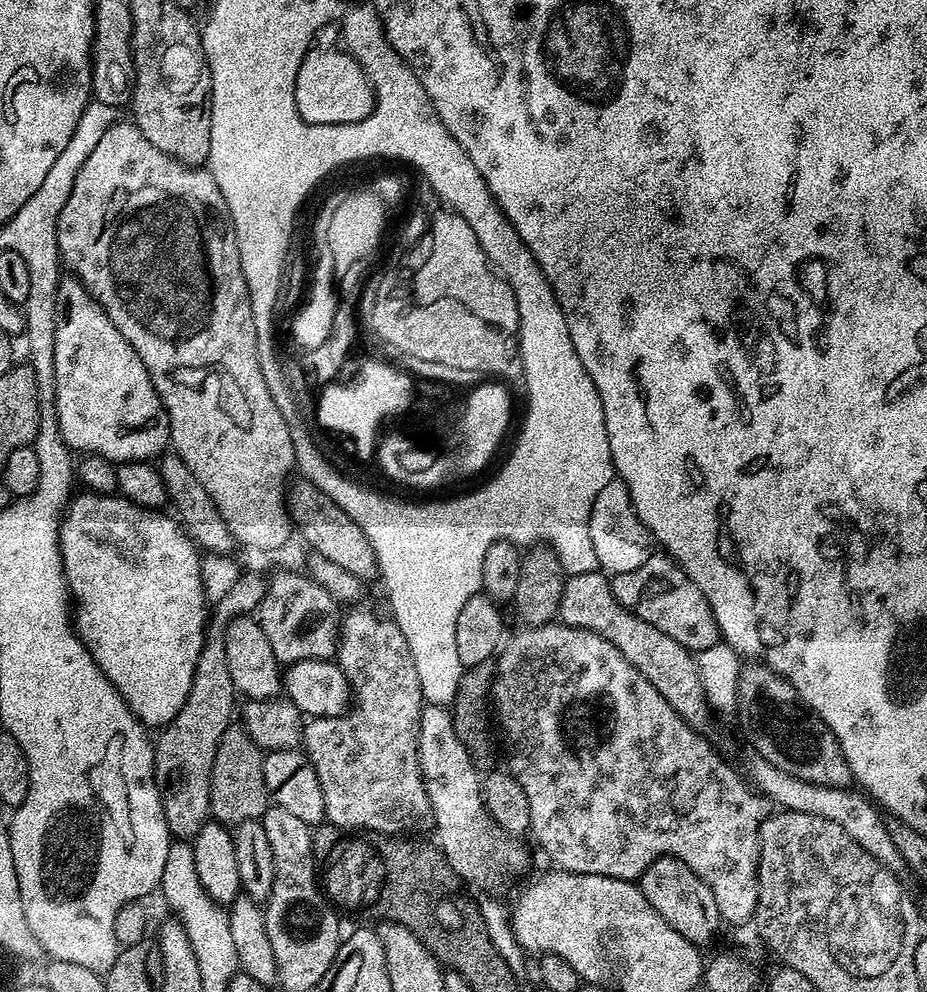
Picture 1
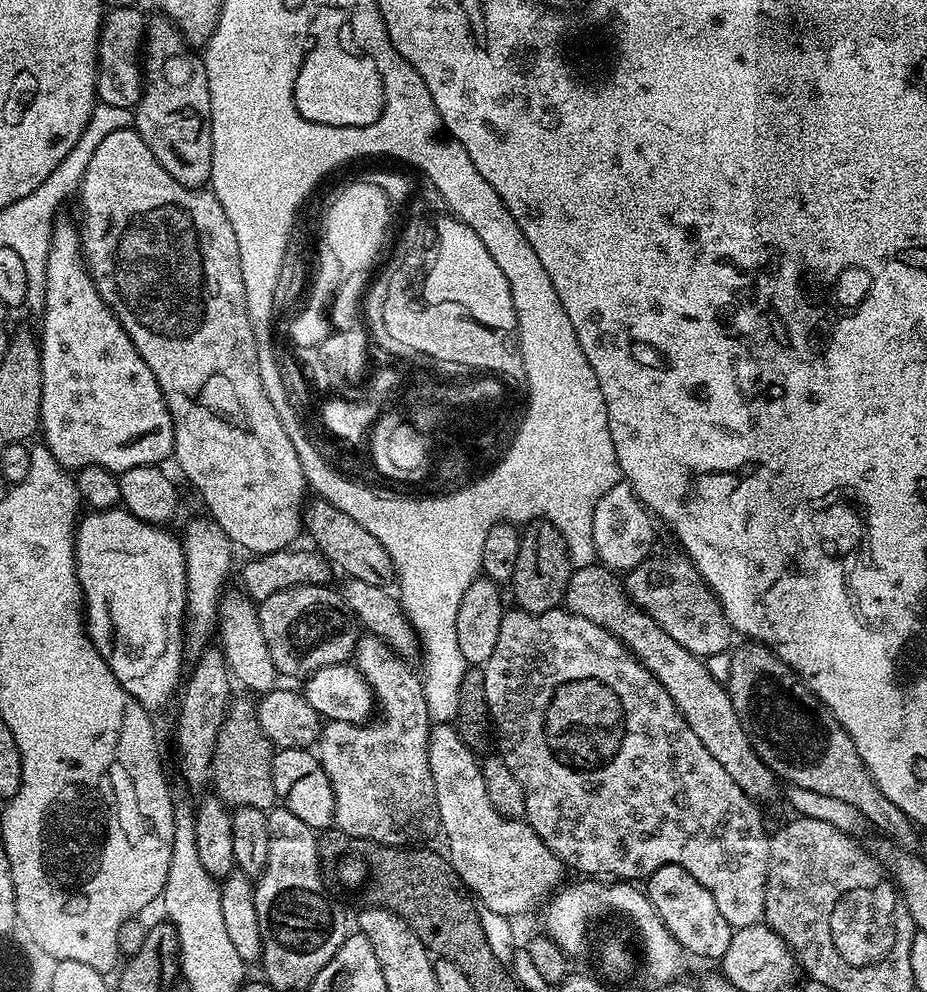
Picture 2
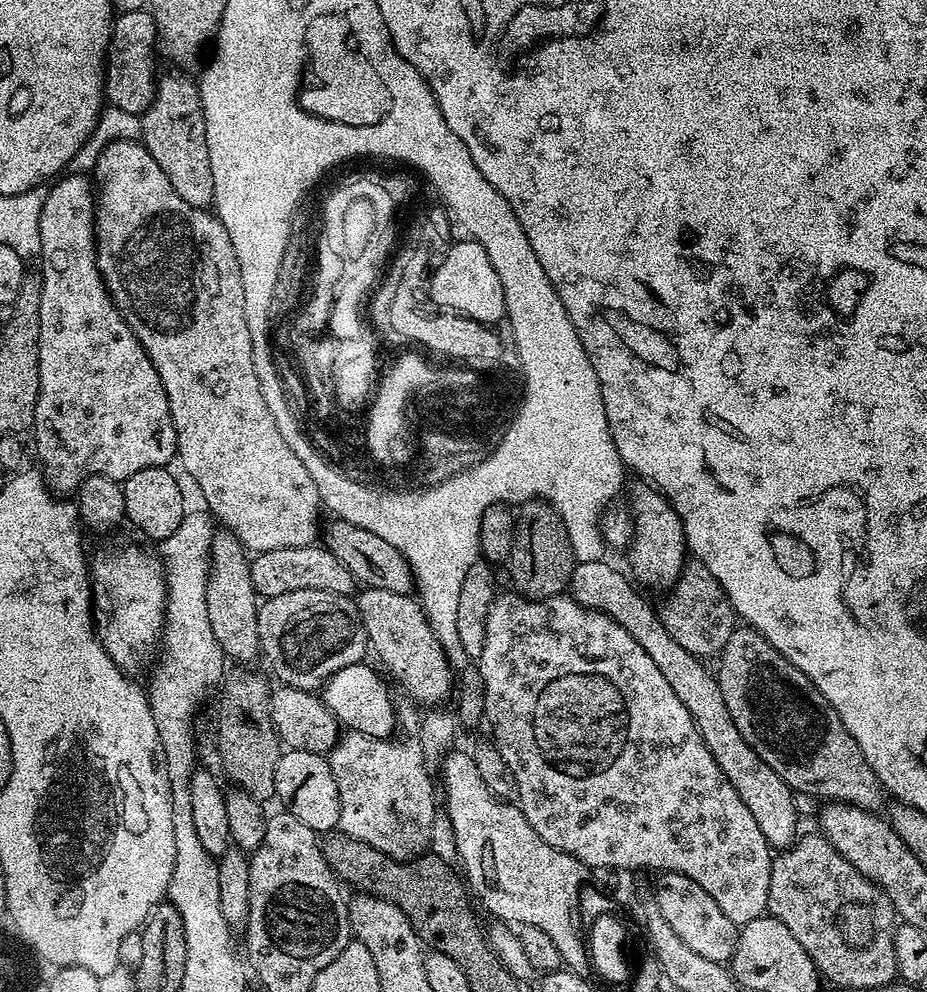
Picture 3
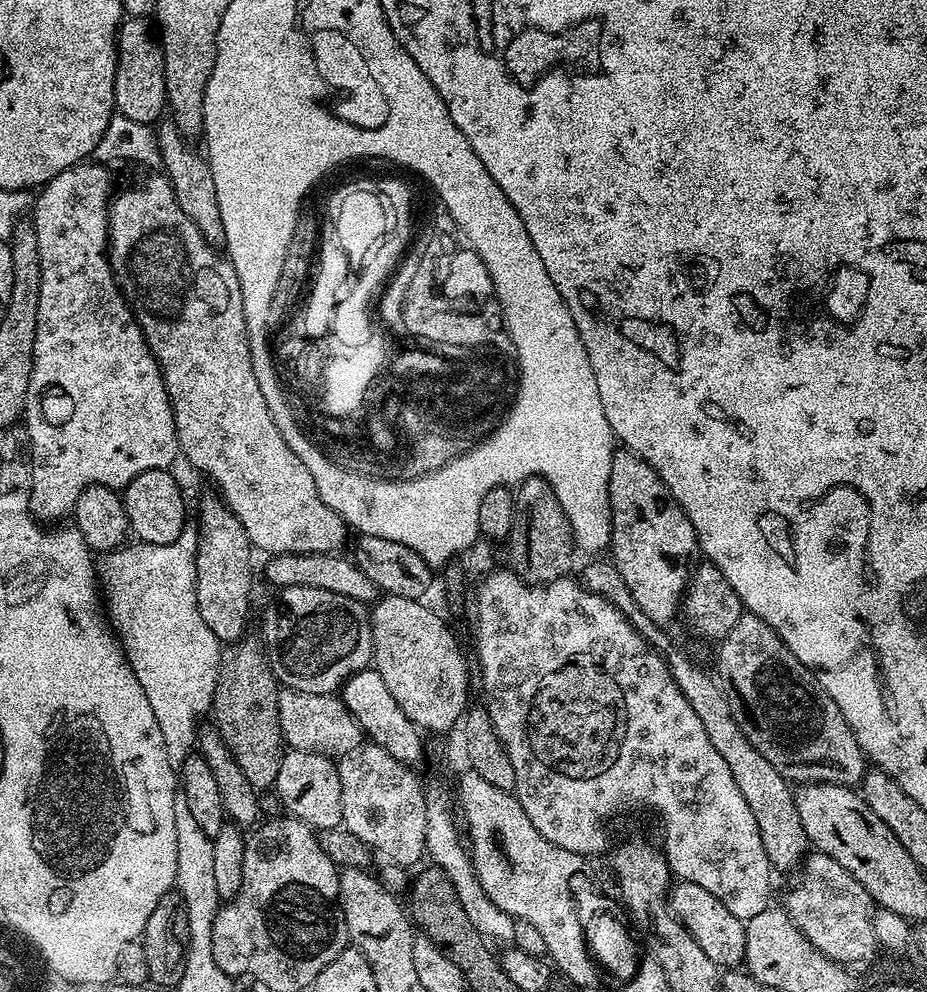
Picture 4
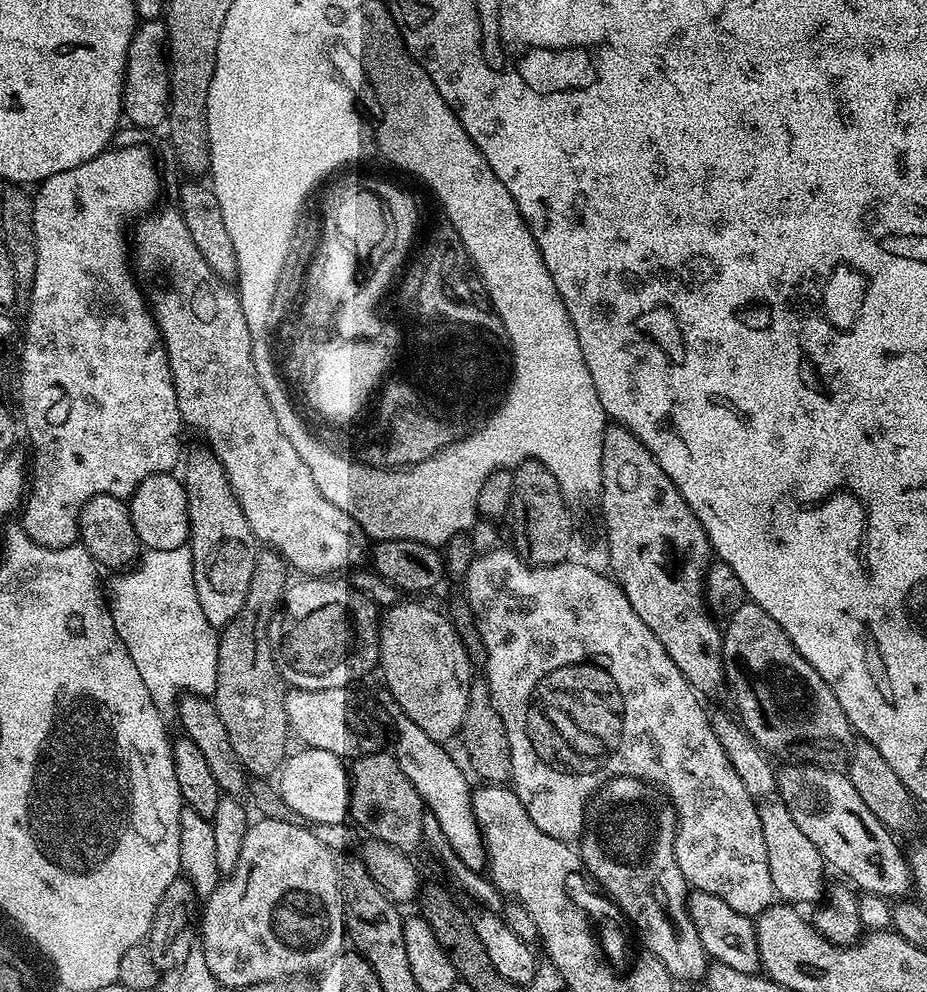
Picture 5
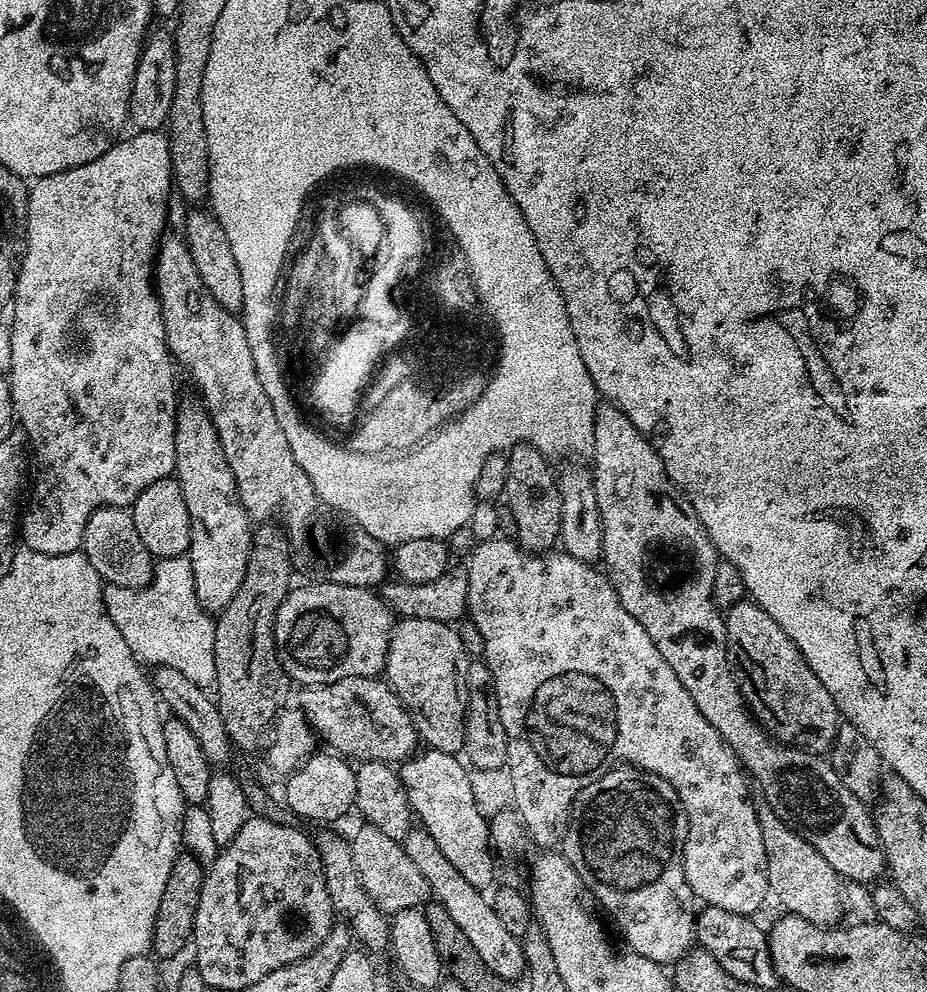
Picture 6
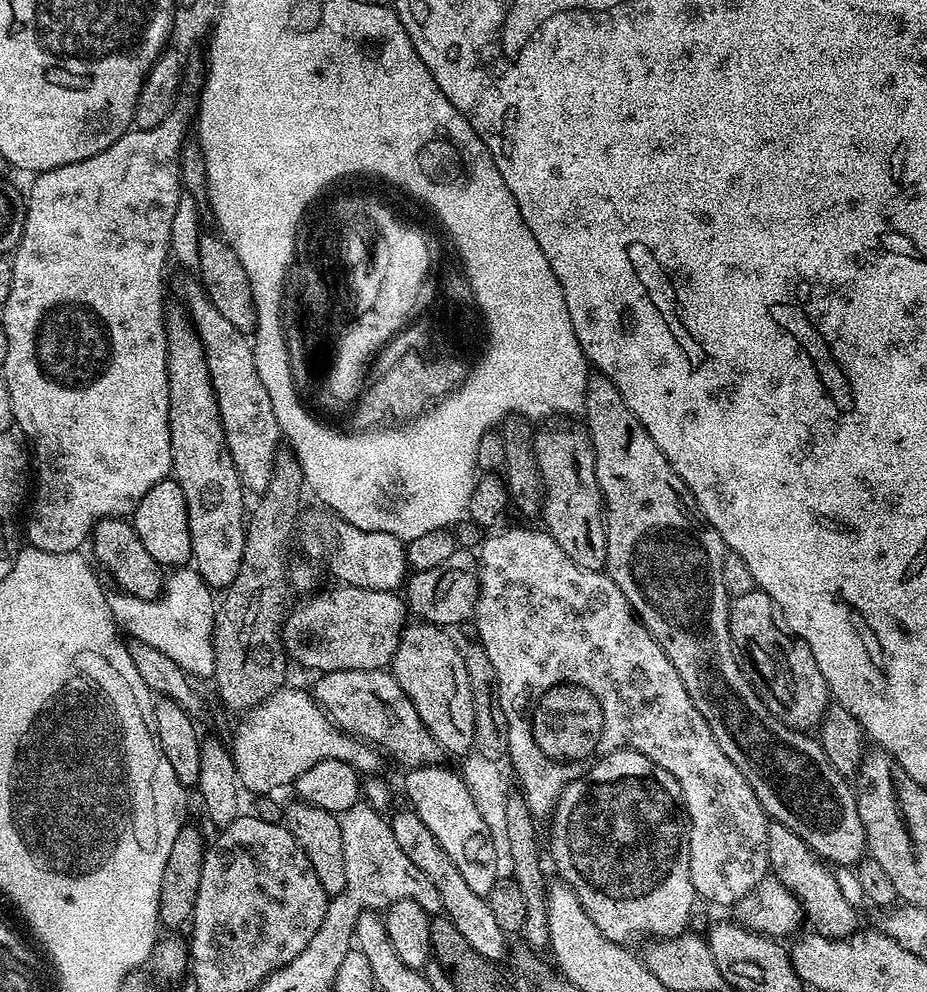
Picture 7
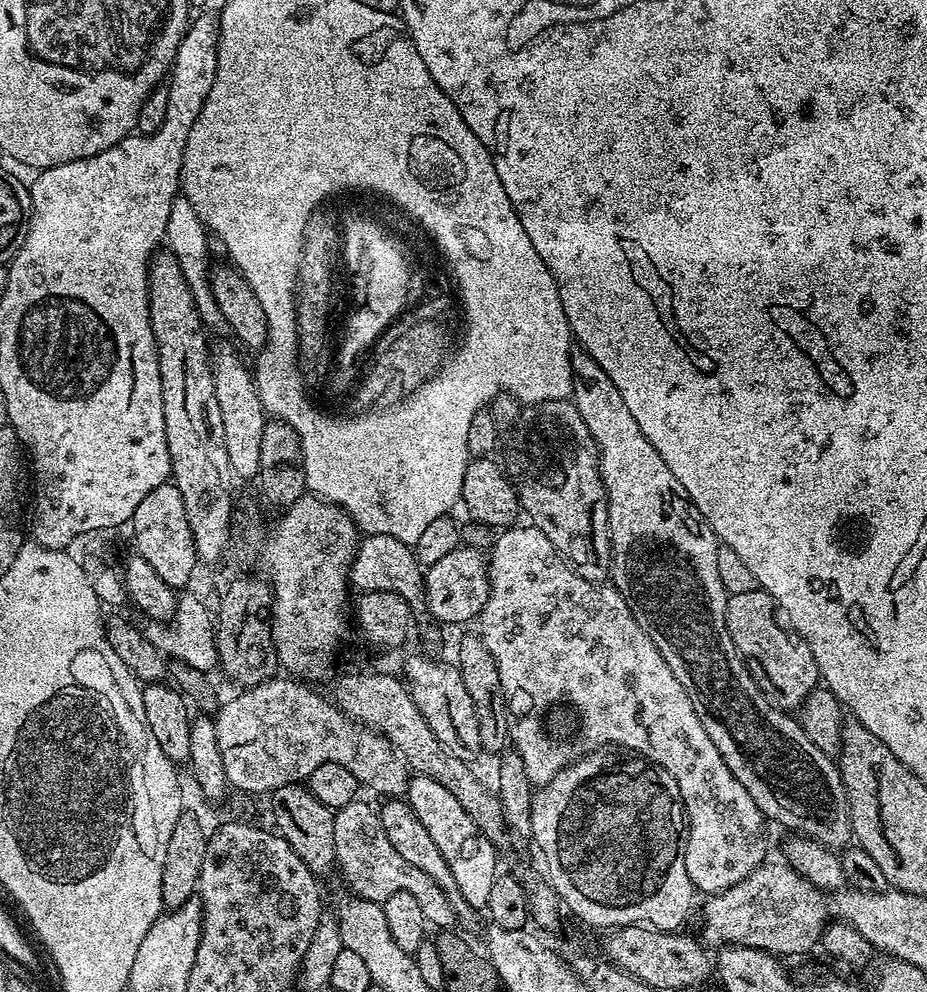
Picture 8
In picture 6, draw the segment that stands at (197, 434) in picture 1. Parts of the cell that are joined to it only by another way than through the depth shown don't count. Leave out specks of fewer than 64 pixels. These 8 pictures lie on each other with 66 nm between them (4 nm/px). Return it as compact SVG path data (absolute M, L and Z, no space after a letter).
M180 238L168 239L161 239L154 265L154 283L168 335L168 350L173 361L188 371L189 378L196 383L195 391L208 407L210 418L220 435L226 462L230 462L230 470L234 470L234 482L238 486L242 506L256 522L267 521L275 517L272 516L275 512L280 512L279 519L290 542L292 562L299 571L301 568L309 572L312 575L309 577L320 582L375 589L384 583L390 572L385 545L378 538L370 538L366 530L352 523L344 513L331 508L314 490L302 466L294 462L286 434L282 434L282 426L278 426L278 414L274 414L274 406L270 406L270 398L266 398L266 390L262 390L262 382L258 382L258 370L254 370L254 354L250 354L250 342L246 342L243 319L222 307L210 290L206 290L198 275L198 266L194 266L194 258L190 258L187 243Z

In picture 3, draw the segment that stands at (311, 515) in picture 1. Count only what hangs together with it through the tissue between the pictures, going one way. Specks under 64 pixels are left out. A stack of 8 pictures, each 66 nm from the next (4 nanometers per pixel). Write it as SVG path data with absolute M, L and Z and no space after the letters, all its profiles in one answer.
M335 518L329 519L322 528L322 544L350 570L350 574L363 585L364 588L378 590L394 590L394 594L409 594L413 591L414 581L412 568L408 559L390 542L378 538L378 534L370 534L370 530L362 530L362 526L354 526L354 522L346 522Z

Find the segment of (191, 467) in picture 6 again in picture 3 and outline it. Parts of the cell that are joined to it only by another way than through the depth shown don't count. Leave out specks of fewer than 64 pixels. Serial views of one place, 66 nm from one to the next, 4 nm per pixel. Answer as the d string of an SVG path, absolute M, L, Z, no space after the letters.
M227 530L217 531L212 537L212 561L208 563L208 581L206 582L206 610L210 614L210 626L214 630L214 638L218 638L218 646L229 661L252 660L260 656L258 597L254 590L254 582L250 578L250 560L239 538Z

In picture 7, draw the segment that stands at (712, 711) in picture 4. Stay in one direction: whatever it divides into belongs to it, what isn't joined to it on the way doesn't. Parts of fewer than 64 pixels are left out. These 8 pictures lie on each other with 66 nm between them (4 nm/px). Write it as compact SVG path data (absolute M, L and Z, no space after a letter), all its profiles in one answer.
M772 822L768 825L768 867L771 875L783 882L796 895L807 923L809 920L816 927L813 929L819 935L837 940L839 936L851 936L853 932L857 931L857 905L846 902L846 894L842 894L842 890L838 890L835 871L825 861L819 859L810 845L802 838L798 838L798 834L794 834L794 830L790 830L785 824Z

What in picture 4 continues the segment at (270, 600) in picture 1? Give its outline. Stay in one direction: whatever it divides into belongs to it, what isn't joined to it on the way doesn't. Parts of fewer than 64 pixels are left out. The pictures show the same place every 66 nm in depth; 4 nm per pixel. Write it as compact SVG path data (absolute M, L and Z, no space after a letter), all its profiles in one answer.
M306 586L283 589L279 596L280 601L264 616L262 643L272 664L272 672L284 688L331 696L339 693L353 674L373 663L372 618L362 602L354 602L354 598L342 598L342 594L330 594L330 590Z

